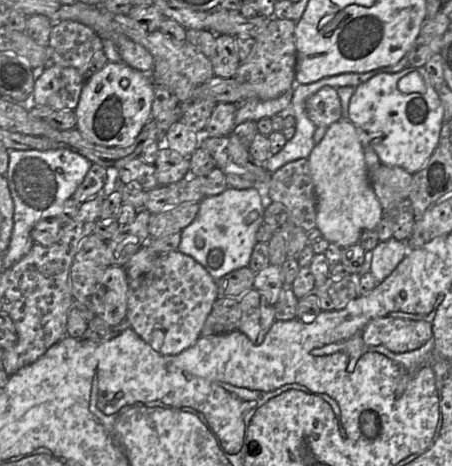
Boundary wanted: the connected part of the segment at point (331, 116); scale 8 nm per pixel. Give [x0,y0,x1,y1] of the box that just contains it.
[306,86,342,128]

